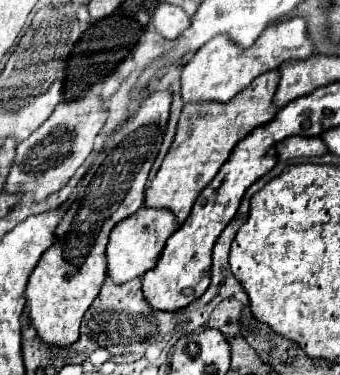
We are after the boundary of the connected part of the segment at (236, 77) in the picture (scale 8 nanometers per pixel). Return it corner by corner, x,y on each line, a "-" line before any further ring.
303,18
287,20
279,26
269,26
259,38
257,44
249,50
237,48
229,38
217,36
209,40
195,56
183,66
181,74
181,98
189,102
229,102
243,88
247,88
259,74
279,68
283,62
309,58
313,54
313,44
307,38

